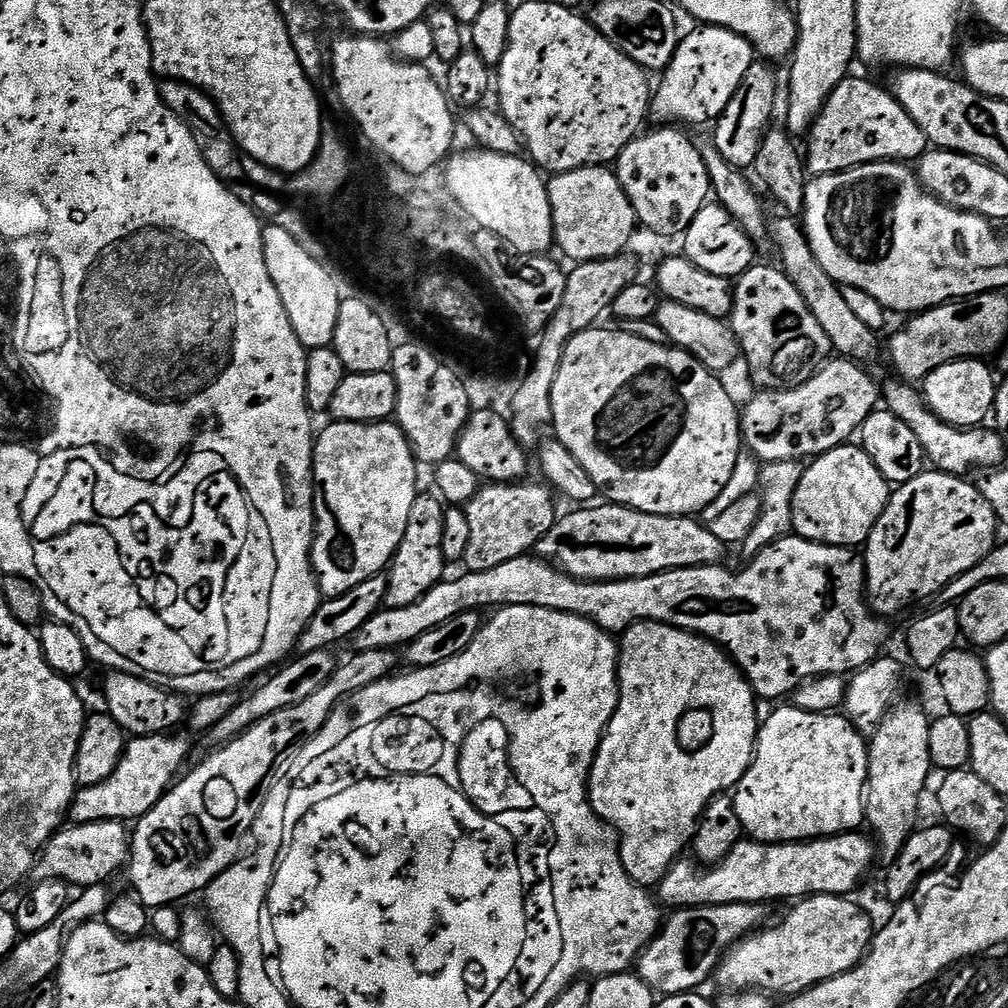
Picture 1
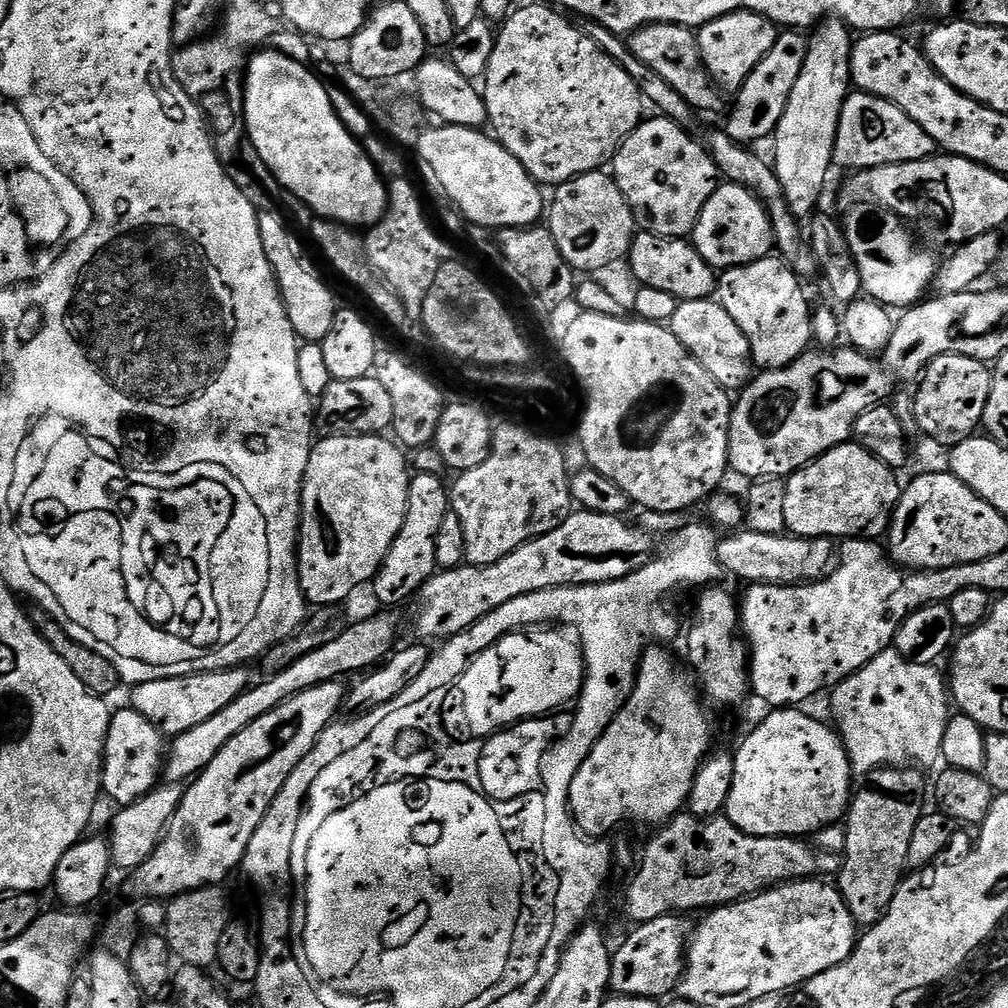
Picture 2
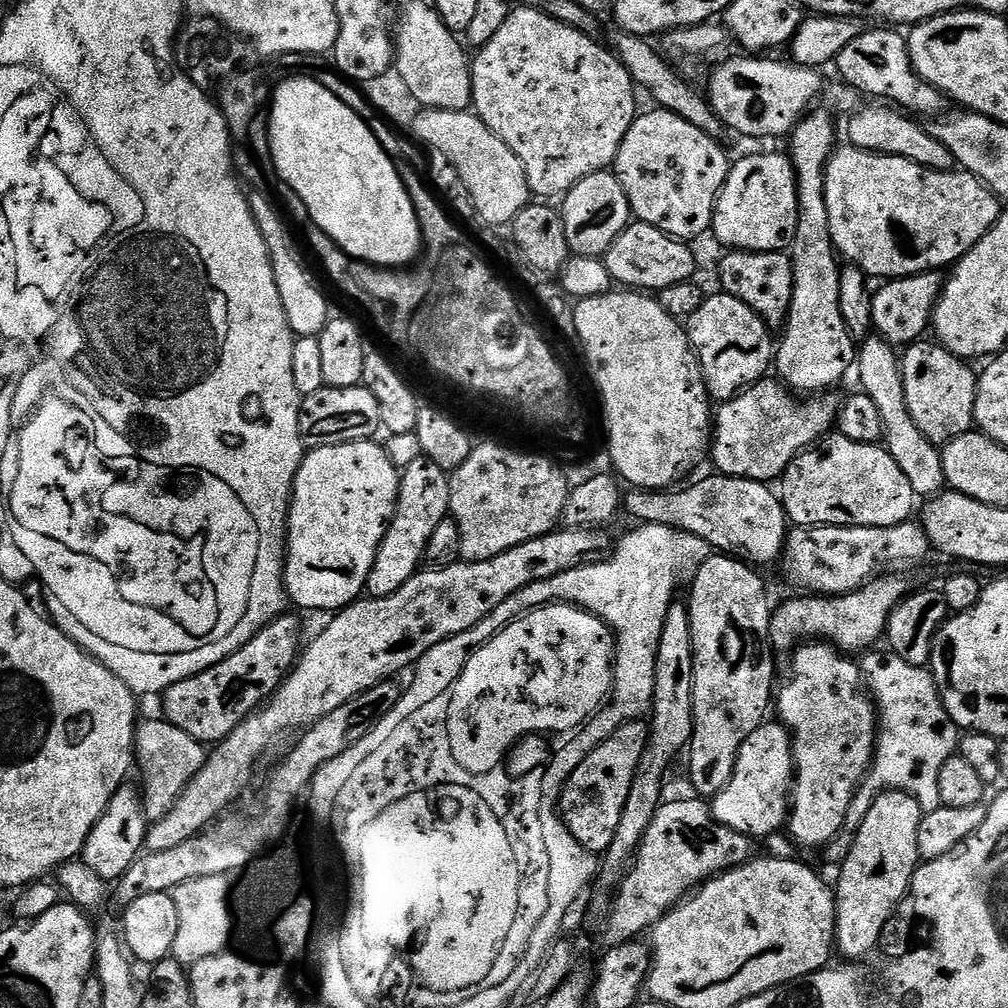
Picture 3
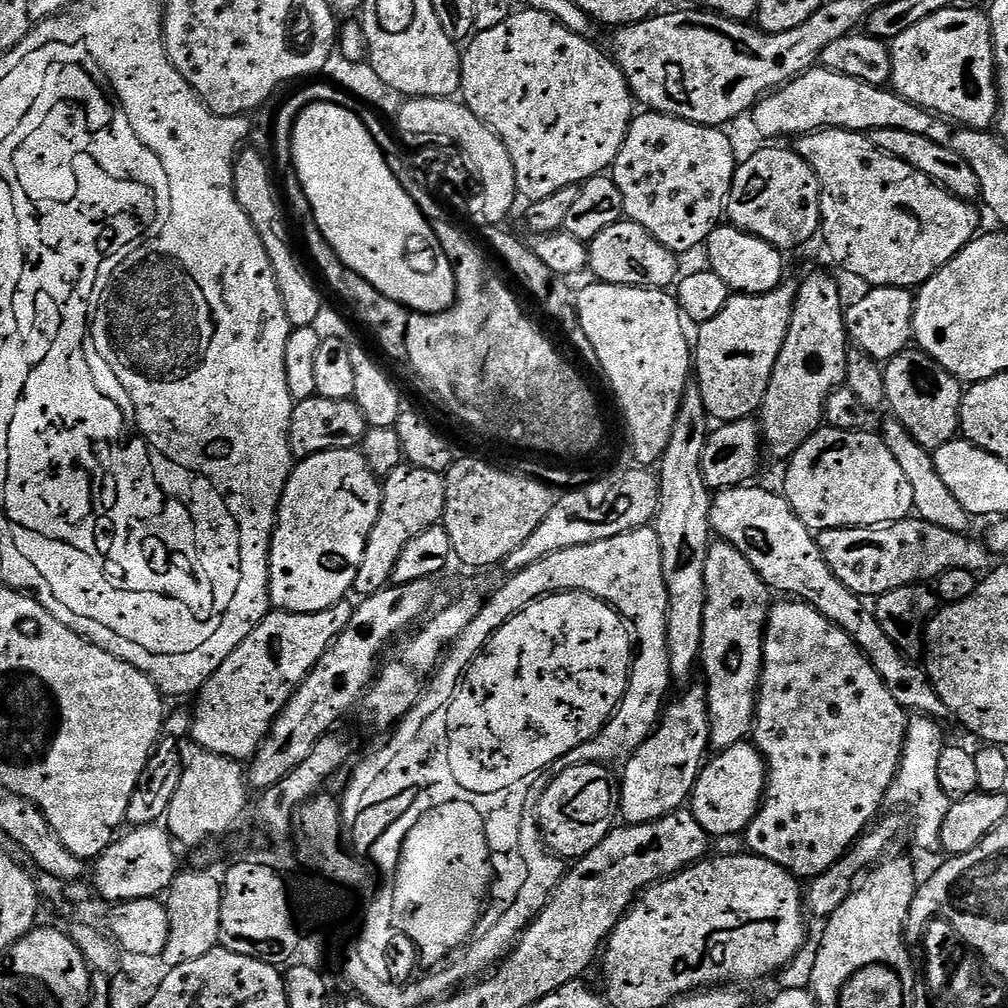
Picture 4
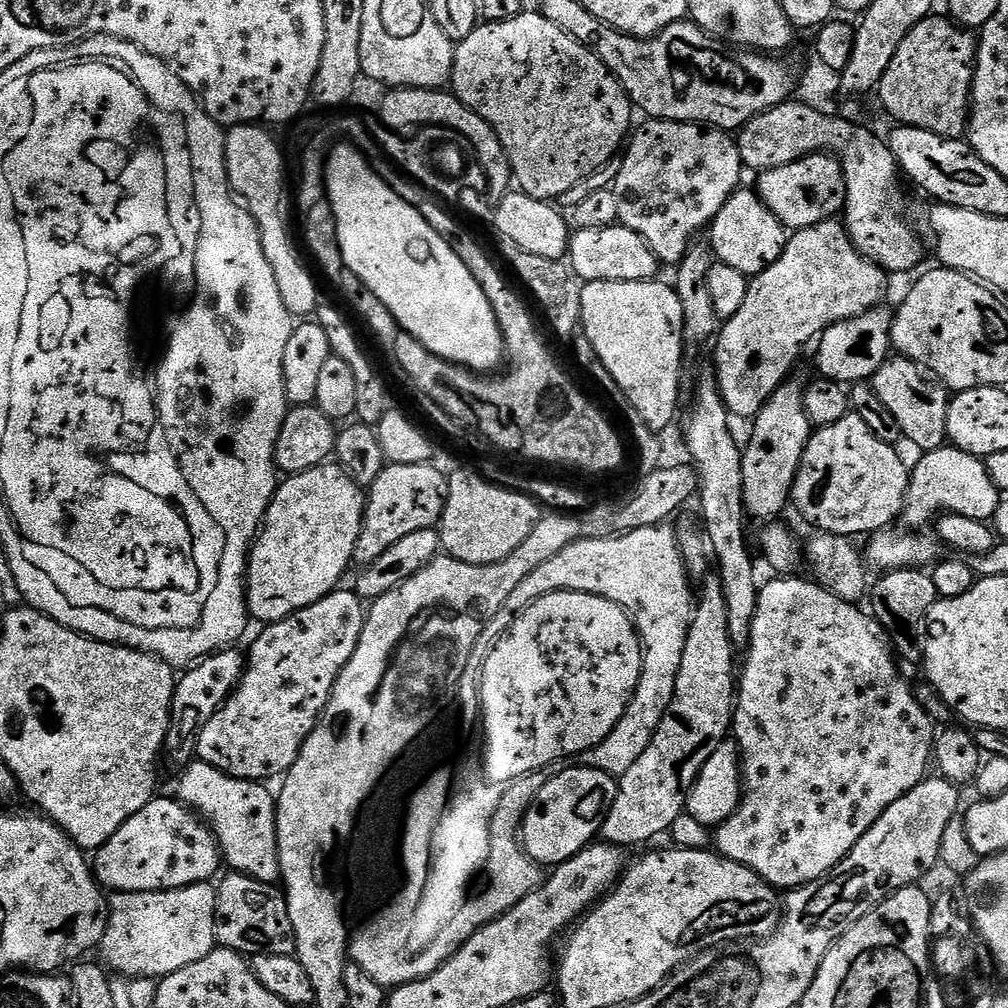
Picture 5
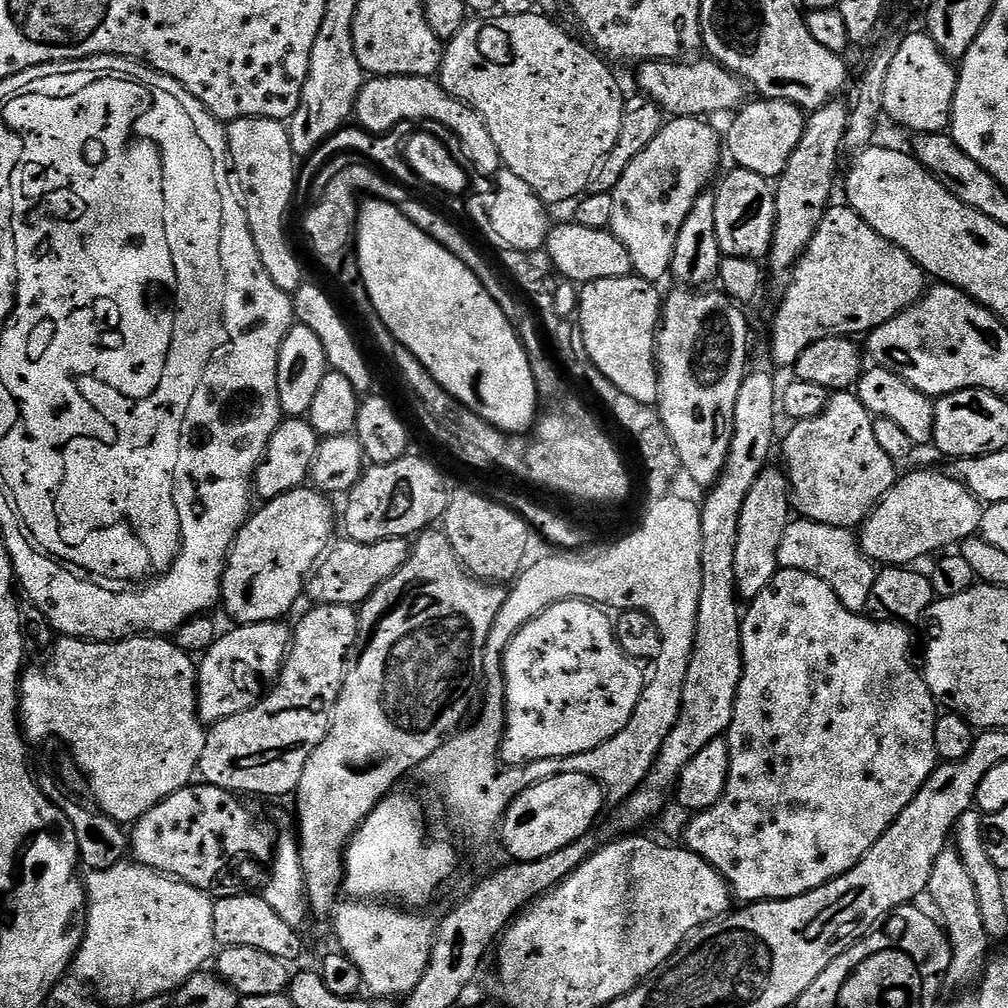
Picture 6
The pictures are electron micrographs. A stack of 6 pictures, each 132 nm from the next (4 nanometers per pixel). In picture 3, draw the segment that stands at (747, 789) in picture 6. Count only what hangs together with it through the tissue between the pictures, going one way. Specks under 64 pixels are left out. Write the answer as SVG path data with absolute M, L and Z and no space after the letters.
M823 642L805 643L795 649L792 658L792 677L781 688L779 685L774 700L774 712L780 715L779 723L788 730L792 740L794 779L786 828L792 831L793 838L802 847L823 849L844 832L852 799L872 767L878 739L878 717L855 659Z

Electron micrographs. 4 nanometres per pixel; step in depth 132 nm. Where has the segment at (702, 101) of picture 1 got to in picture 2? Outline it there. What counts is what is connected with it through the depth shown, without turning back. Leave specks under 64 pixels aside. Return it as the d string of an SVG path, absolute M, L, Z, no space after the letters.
M731 12L714 22L700 27L696 41L704 59L704 65L708 67L708 73L712 75L713 81L721 89L727 90L727 88L732 88L731 90L736 90L743 84L745 78L751 74L754 66L758 62L762 62L762 58L766 58L766 54L770 54L770 46L774 46L777 35L778 26L776 23L772 20L767 20L762 14L757 12Z

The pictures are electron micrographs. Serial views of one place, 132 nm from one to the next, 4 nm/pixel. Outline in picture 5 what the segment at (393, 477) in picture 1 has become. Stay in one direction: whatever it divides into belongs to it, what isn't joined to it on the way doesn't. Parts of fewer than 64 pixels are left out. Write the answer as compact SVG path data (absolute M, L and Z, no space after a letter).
M325 462L317 468L299 472L297 476L288 476L285 481L277 487L263 525L248 553L248 615L253 621L261 620L259 623L264 626L295 616L306 606L314 606L314 602L341 587L340 579L348 563L353 563L358 534L364 525L365 489L354 483L339 464Z

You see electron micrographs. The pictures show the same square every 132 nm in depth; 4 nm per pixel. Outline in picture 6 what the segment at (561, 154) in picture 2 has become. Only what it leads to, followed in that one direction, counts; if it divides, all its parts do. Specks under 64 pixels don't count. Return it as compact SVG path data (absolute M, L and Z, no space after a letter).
M533 11L521 16L496 14L491 18L469 19L462 26L462 30L458 30L455 38L447 41L446 47L443 49L443 60L438 73L440 87L446 89L451 96L458 98L464 104L469 104L480 115L486 122L486 130L490 130L490 138L494 138L494 146L498 146L501 165L507 171L518 174L518 178L522 178L522 182L526 182L526 186L530 186L530 190L534 190L534 194L538 194L538 198L548 206L564 204L567 200L575 201L577 198L583 197L588 191L588 184L591 183L604 159L610 154L610 150L614 150L614 146L621 141L620 131L622 130L626 92L620 89L615 74L603 64L605 61L587 43L584 44L579 44L574 37L567 36L552 21L552 18Z

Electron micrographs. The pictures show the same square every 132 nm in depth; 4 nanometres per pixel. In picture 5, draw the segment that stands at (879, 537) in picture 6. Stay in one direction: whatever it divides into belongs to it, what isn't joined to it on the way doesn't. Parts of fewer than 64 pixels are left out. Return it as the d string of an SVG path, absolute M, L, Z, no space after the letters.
M945 446L935 448L932 452L923 453L919 457L916 468L911 469L908 478L908 498L904 502L902 520L909 529L924 530L939 517L941 514L951 513L953 516L965 516L985 522L991 521L995 517L998 506L1002 499L1002 493L997 488L996 483L990 478L987 463L979 456L971 456L961 448L955 446Z

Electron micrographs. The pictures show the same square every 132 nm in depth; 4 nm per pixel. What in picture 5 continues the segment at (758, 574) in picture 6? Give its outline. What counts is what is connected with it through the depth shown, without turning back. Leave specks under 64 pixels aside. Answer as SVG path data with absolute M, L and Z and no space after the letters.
M785 382L762 406L754 418L752 437L742 448L742 486L744 487L744 511L759 522L772 522L784 507L789 507L792 487L804 457L808 441L814 431L810 418L806 418L806 406L801 385Z

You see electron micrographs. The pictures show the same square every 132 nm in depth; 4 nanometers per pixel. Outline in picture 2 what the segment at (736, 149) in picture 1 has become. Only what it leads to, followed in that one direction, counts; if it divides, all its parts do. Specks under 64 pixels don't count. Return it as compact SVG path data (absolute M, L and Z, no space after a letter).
M781 31L776 37L774 46L770 46L770 54L766 54L766 58L762 58L762 62L758 62L751 74L745 78L735 93L736 101L732 104L732 113L729 114L726 124L726 130L730 138L734 138L734 142L745 146L756 146L759 140L764 140L767 136L769 139L775 133L778 122L786 110L786 102L790 102L790 90L794 90L794 82L798 82L798 74L802 72L802 62L806 62L808 41L809 37L803 31Z

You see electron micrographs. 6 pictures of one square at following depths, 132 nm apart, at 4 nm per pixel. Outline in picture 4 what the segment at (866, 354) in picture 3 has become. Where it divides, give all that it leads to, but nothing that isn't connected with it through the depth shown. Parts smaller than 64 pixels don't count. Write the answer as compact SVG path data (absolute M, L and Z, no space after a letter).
M889 418L884 424L882 435L890 454L898 458L898 466L906 473L906 479L910 482L910 487L914 490L914 512L917 517L926 522L934 522L934 526L942 526L942 530L951 532L967 533L970 517L962 502L950 494L950 489L946 487L946 482L936 469L936 461L933 453L929 449L921 446L917 440L906 430L906 426L900 420Z

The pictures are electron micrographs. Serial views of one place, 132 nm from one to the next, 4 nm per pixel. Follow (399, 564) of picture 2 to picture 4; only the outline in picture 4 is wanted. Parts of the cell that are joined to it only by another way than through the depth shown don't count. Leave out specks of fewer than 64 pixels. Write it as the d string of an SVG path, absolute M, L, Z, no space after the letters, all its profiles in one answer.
M410 463L401 464L398 470L394 470L383 481L384 497L378 514L378 522L374 522L374 530L370 530L370 538L366 542L366 554L362 554L362 566L358 570L358 578L354 578L352 592L360 598L367 598L378 594L383 588L392 584L394 568L398 566L398 558L402 558L402 550L422 534L422 530L430 530L430 526L441 523L444 519L444 507L446 506L445 477L434 470L422 470Z

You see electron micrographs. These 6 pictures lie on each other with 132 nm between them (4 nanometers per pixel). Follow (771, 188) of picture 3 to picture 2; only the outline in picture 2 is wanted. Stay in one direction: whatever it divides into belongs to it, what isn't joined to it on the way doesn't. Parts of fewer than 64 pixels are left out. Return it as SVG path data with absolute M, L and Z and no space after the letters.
M731 182L721 183L714 194L710 194L710 202L702 206L702 214L690 240L704 261L717 270L753 264L765 260L774 252L772 219L768 217L767 208L749 188Z

